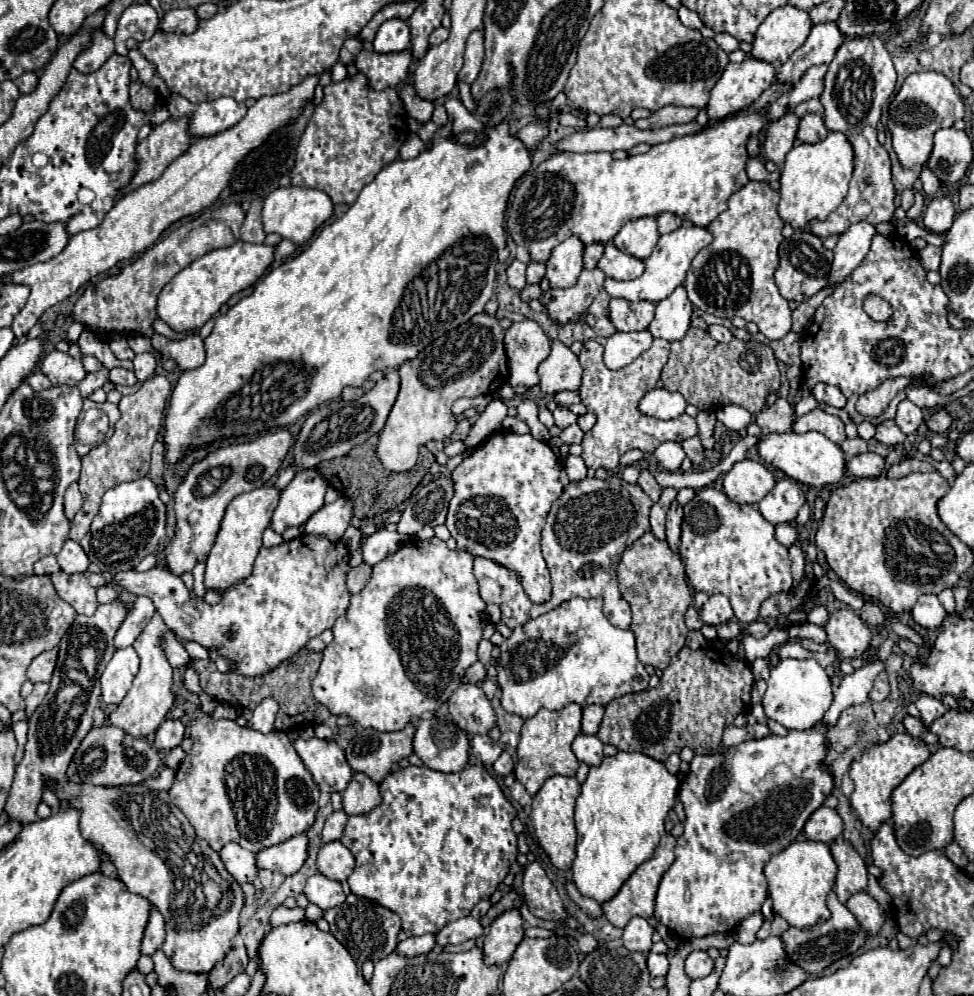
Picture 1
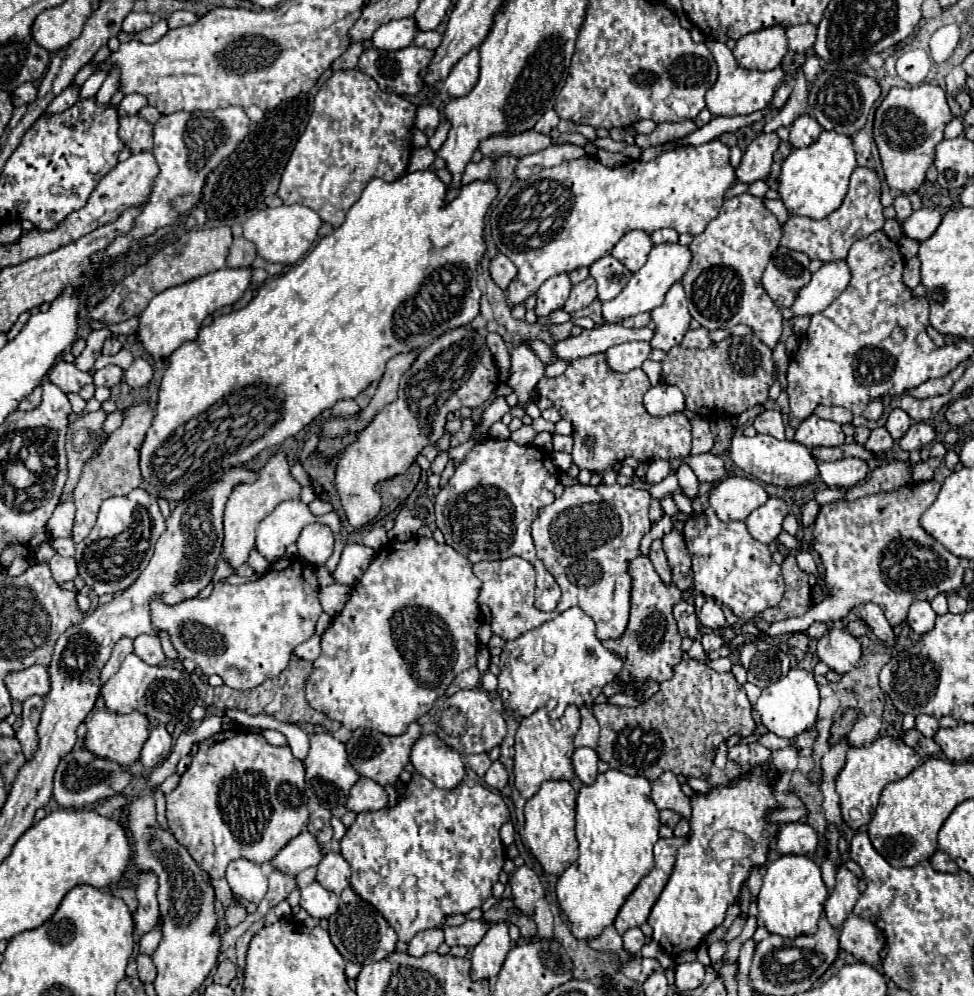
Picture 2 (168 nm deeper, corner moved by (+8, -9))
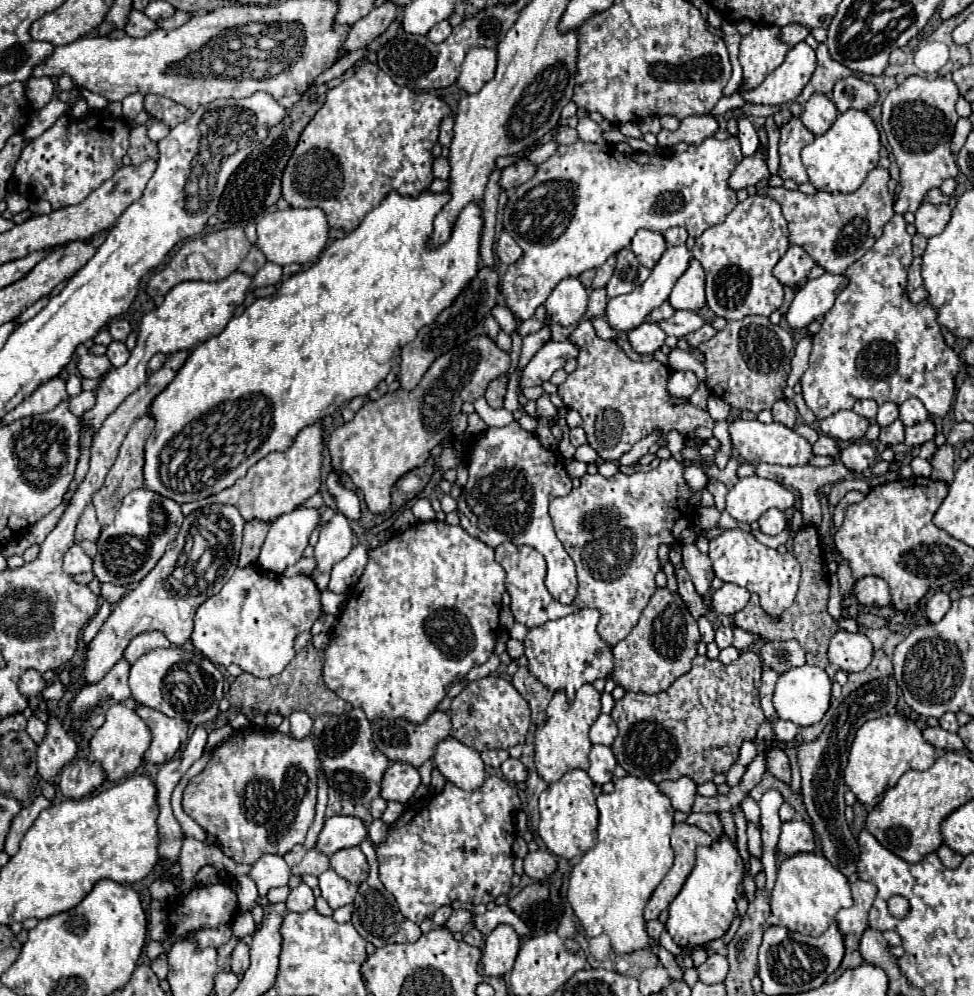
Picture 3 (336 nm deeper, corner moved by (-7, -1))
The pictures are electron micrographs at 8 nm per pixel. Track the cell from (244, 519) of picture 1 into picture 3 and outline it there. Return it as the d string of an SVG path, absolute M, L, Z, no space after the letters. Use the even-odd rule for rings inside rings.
M319 424L303 428L295 442L283 450L283 452L271 452L263 460L259 460L255 466L249 468L249 472L239 478L231 488L225 488L223 492L197 502L187 502L181 506L183 514L191 514L195 508L203 508L215 500L233 504L241 512L241 516L249 520L261 520L261 522L273 522L281 514L291 512L293 508L301 506L307 498L319 492L321 488L321 450L323 450L323 430Z

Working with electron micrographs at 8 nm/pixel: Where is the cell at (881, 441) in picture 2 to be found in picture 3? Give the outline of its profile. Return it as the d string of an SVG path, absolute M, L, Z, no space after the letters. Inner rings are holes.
M895 420L887 428L881 428L881 434L879 434L879 442L881 444L893 446L893 444L899 444L903 440L905 440L905 426L901 424L901 420Z

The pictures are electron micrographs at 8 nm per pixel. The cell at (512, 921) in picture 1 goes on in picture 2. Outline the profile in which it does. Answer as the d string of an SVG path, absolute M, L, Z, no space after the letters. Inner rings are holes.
M496 922L486 932L486 936L472 950L472 980L486 980L498 976L512 942L508 936L506 922Z

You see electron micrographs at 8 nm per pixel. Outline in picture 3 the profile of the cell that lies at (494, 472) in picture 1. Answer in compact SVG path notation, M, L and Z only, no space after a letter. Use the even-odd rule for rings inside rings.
M513 420L503 428L487 428L477 442L467 462L469 480L457 498L457 512L467 520L467 532L487 546L495 548L501 542L531 546L547 560L549 584L547 590L561 604L571 604L577 596L575 564L555 536L547 514L549 500L571 492L571 478L565 472L565 462L557 450L543 448L533 432L527 432Z

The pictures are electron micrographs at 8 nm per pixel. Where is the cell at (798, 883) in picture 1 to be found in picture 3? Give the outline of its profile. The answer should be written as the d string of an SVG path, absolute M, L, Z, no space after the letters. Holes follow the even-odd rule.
M793 854L785 858L777 872L777 882L771 892L771 912L785 928L799 934L821 936L835 920L841 908L853 904L849 880L823 854Z

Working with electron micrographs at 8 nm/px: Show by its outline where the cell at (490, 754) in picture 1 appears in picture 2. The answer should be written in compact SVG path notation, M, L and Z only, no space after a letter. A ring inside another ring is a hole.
M470 754L466 756L466 766L470 766L478 776L484 776L484 772L490 768L492 760L486 754Z

